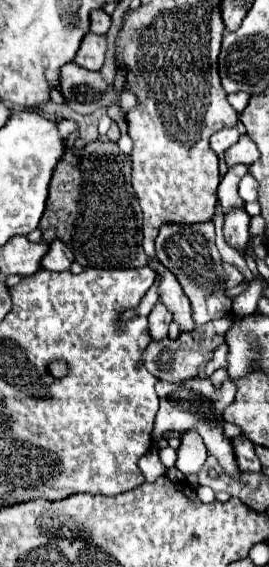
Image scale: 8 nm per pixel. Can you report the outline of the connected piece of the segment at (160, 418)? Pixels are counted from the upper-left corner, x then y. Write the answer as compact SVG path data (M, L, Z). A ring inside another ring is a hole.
M194 377L194 379L186 379L186 381L178 381L178 383L168 383L168 381L158 379L156 393L160 397L160 411L156 415L156 425L154 425L154 433L152 433L154 445L158 447L158 441L164 437L166 431L186 433L186 431L196 429L198 435L204 439L204 445L206 445L208 453L218 459L220 469L232 479L240 477L242 471L240 471L240 467L236 463L232 441L224 435L224 429L222 429L222 425L224 425L224 409L234 401L236 387L230 381L226 381L222 385L222 389L218 391L210 383L210 379L206 379L206 377ZM202 393L206 393L206 395L202 395Z

